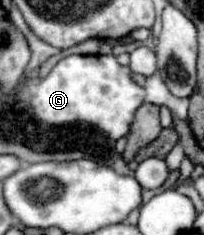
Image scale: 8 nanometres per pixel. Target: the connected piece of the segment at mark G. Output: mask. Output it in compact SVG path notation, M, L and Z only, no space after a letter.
M112 54L68 56L60 60L44 80L28 80L26 88L38 120L52 126L88 122L102 128L112 140L128 134L134 112L144 102L144 88L132 80L132 70L120 66Z

